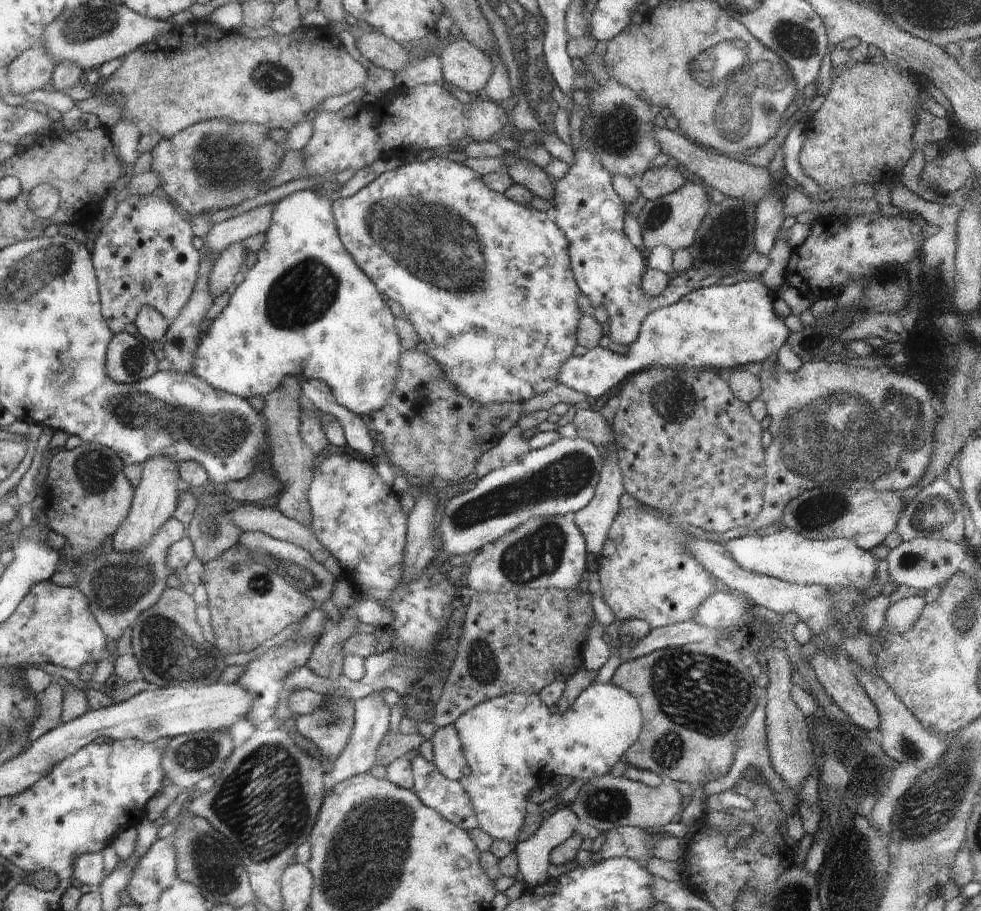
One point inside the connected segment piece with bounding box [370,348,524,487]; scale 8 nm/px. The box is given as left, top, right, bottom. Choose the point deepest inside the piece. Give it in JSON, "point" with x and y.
{"point":[431,431]}

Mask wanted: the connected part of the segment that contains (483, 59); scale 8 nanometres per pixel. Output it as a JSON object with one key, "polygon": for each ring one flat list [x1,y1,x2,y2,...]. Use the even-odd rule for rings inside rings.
{"polygon":[[457,36,439,57,445,81,464,92,476,95,488,76,493,76,493,61,469,40]]}

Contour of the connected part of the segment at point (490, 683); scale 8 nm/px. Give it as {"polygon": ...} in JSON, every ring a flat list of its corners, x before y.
{"polygon":[[522,588,518,591,508,593,482,593,472,596,472,602,468,604,468,614,466,614,466,622,464,622,464,638,460,638,458,644,458,656,456,662,450,668,443,692,438,703,434,706,435,713,432,721,438,728,448,726,456,722,458,718,468,712,474,706,485,703,486,700,492,700,505,694,539,694,549,684,556,682,565,682,570,676,574,676,582,664,582,650,584,644,589,644,590,626,594,622,594,608,591,602,592,596,586,592,562,592,556,588,546,588,546,590,538,590,538,588]]}

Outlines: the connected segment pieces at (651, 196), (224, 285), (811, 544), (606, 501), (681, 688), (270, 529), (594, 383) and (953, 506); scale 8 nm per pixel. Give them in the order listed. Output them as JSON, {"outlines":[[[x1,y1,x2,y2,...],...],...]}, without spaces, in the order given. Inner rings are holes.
{"outlines":[[[662,167,649,169,640,178,635,179,641,196,648,201,660,199,661,196,676,192,686,184,686,179,679,169]],[[243,241,234,243,213,264,210,274,210,292,214,298,226,294,230,290,230,286,236,284,238,270,242,268,242,264,245,264,245,259,249,257,246,250]],[[789,528,760,536,753,533,734,538,722,544,734,562,748,572,766,575,799,585,824,585,830,588,858,588,864,591,872,584,876,566,870,551,858,548,853,540,847,538,825,538,810,540,802,538]],[[616,449,606,452,595,494,588,504,574,513,574,522,590,536,590,552,598,555,606,542,609,528,621,511,620,497,625,494]],[[688,643,682,647,670,647,645,654,634,660,622,661,610,682,634,695,641,707,645,724,641,736,626,751,625,762,634,768,649,770,672,782,682,781,690,784,693,790,702,790,714,778,726,775,734,762,736,734,753,714,756,692,748,680,728,662,702,654,704,643]],[[245,503,235,504,231,512,231,519,238,525,238,528,242,529,242,532,263,532,278,540,288,541,289,543,298,545,300,548,305,548,306,552,311,552,330,572,333,572,334,578,337,580,345,575,340,563,330,554,330,550,318,542,318,538,314,536,311,526,304,526,304,524,300,524,300,522,284,516,276,506,260,507]],[[760,279,690,291,678,302,648,313,642,321,638,338,627,345,626,355,610,351,603,343,589,349,583,356,566,360,558,375,558,383,592,398,600,398,615,386,620,387,628,377,646,369,680,367,718,368,722,371,772,360,786,345,791,333,784,319,773,313,774,298]],[[936,479,925,486,914,496,898,518,895,529,904,542,915,538,944,538,947,541,958,542,964,536,964,520,962,520,962,500,960,494,946,482,946,479]]]}

